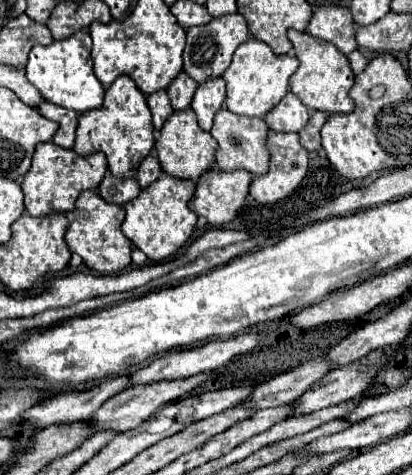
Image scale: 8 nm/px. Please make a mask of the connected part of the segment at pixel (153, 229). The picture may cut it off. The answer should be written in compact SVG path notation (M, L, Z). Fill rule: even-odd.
M163 173L155 183L151 183L151 187L141 191L139 199L133 199L131 203L127 203L127 207L125 207L127 217L121 227L125 237L137 249L141 249L151 261L155 261L155 263L167 261L193 235L193 229L197 223L197 215L189 209L189 201L191 201L193 193L195 193L193 181L175 179L167 173Z

